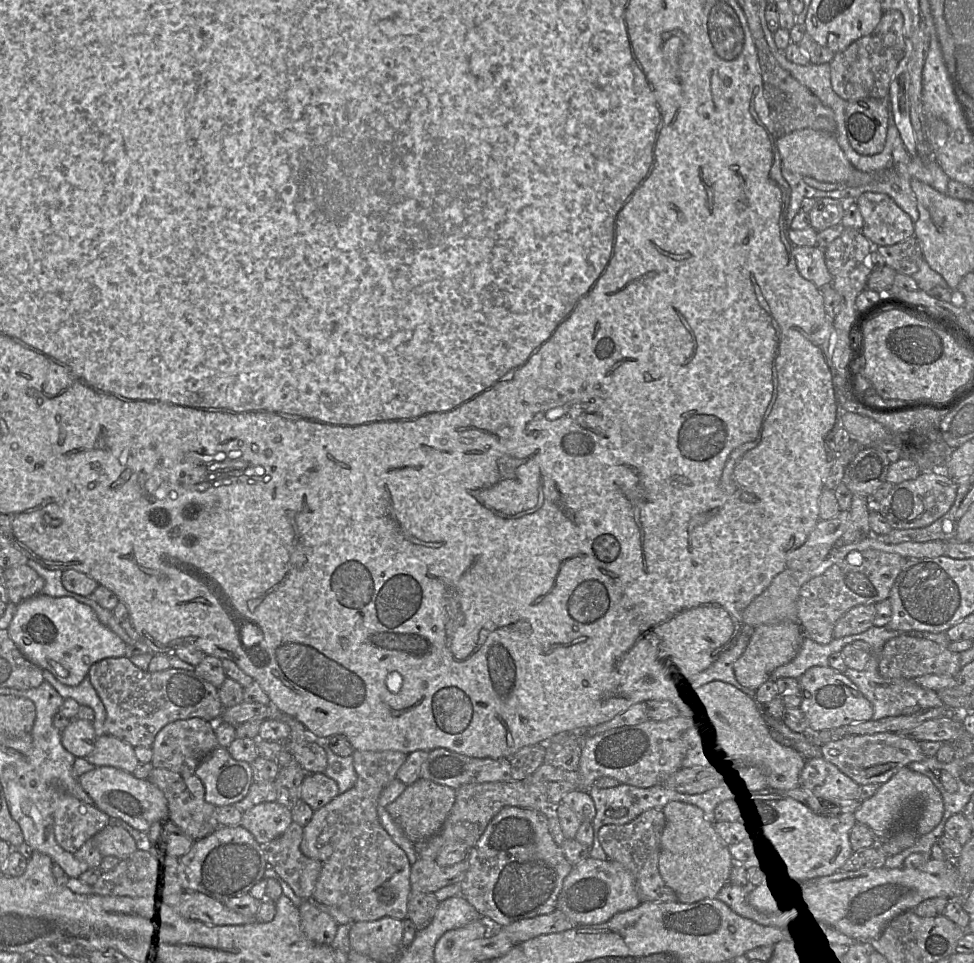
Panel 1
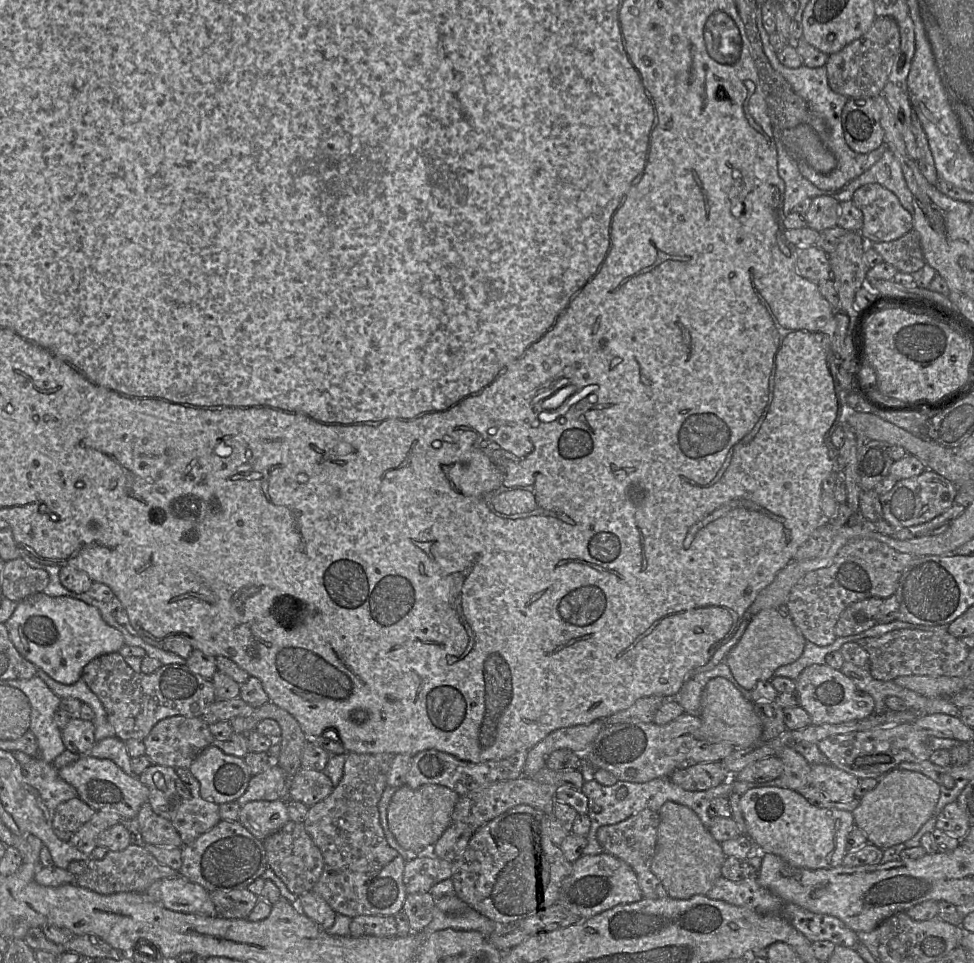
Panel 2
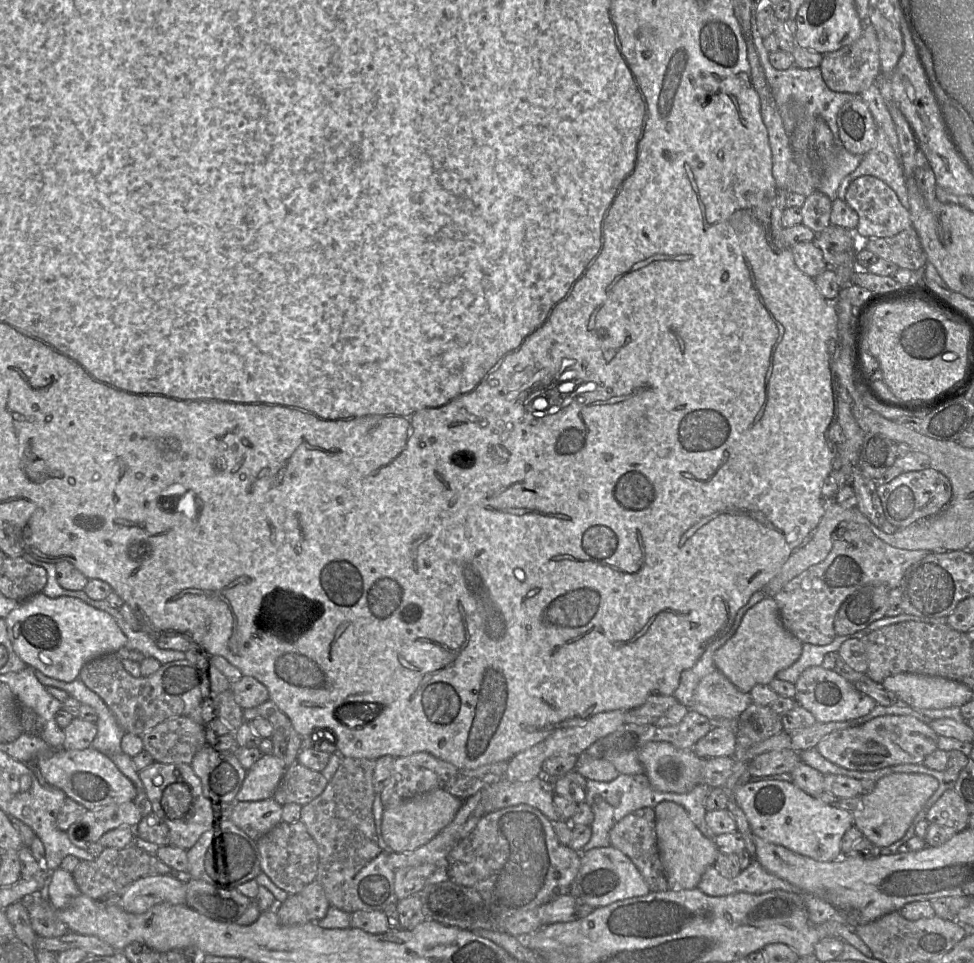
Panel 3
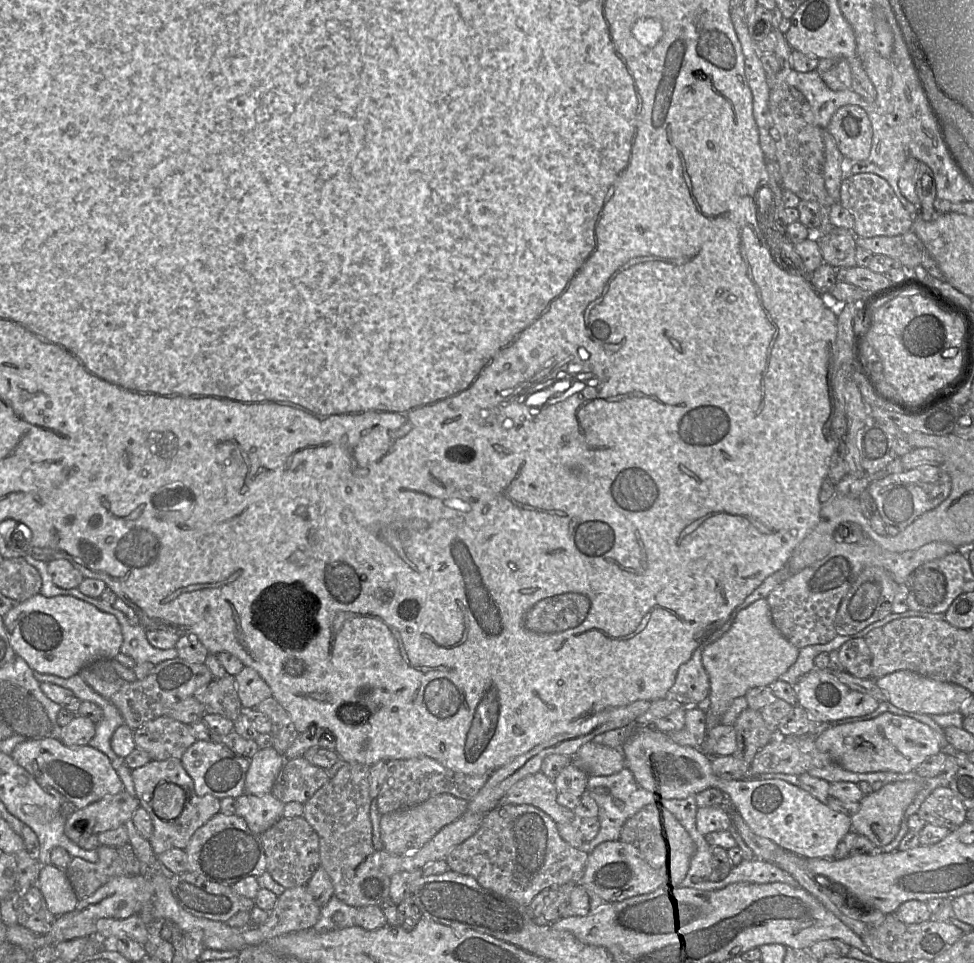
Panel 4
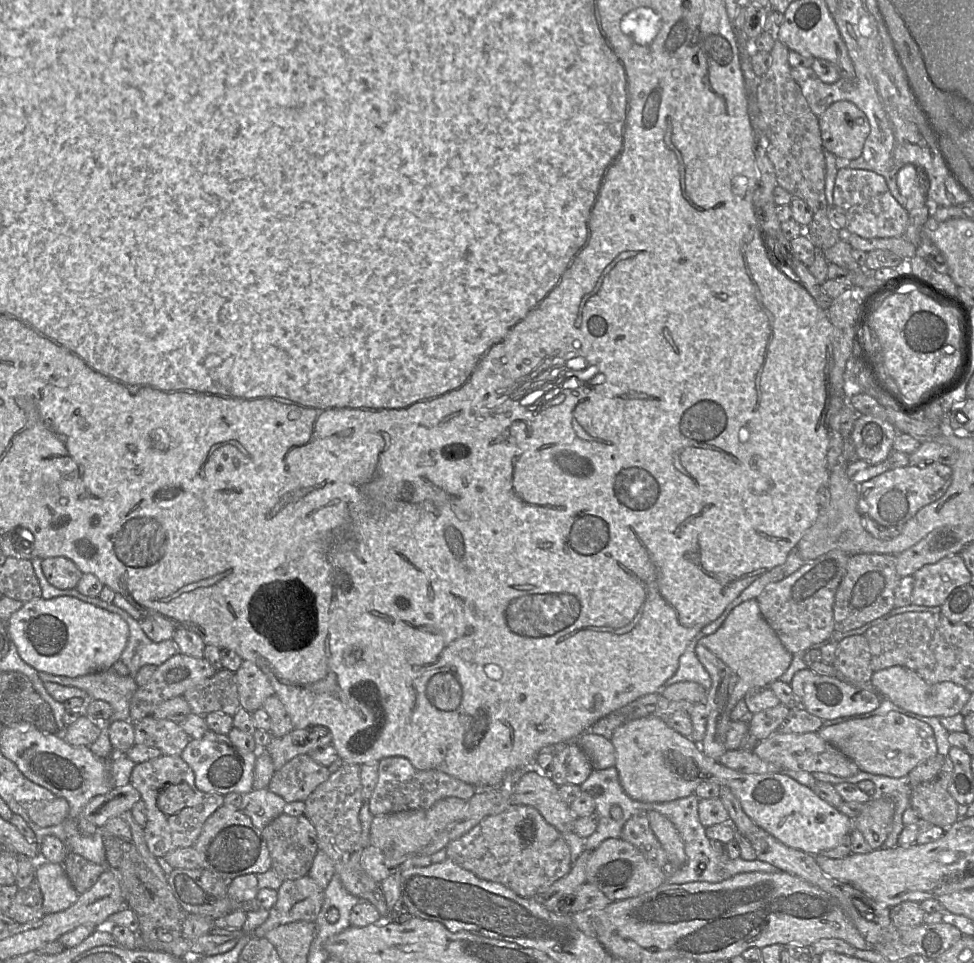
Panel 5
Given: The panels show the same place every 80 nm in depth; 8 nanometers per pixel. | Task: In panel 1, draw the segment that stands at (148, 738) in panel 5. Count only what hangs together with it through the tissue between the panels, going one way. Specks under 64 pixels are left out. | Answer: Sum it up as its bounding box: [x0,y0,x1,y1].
[151,718,218,774]

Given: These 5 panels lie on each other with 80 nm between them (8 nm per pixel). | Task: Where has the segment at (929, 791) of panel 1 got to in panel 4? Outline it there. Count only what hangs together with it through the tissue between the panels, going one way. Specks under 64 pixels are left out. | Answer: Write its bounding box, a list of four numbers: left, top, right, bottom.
[851,780,919,848]

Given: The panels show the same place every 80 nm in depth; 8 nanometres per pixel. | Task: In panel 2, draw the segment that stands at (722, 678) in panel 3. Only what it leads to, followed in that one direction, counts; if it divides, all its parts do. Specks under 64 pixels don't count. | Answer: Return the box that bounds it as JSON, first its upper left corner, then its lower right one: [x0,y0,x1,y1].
[675,661,753,716]

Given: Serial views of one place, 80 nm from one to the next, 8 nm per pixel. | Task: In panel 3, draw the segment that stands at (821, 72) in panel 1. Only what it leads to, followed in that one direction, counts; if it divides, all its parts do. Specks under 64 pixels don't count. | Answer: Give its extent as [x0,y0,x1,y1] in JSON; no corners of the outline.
[753,37,857,151]

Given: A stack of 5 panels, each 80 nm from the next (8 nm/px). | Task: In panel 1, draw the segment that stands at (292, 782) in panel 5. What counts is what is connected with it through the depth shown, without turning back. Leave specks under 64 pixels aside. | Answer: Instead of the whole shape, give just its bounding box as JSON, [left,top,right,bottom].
[300,773,340,811]

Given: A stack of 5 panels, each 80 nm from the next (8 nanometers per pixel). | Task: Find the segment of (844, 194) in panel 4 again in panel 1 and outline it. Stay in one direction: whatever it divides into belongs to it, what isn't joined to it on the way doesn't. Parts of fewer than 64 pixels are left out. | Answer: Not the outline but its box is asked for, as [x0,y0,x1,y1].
[856,192,914,248]

